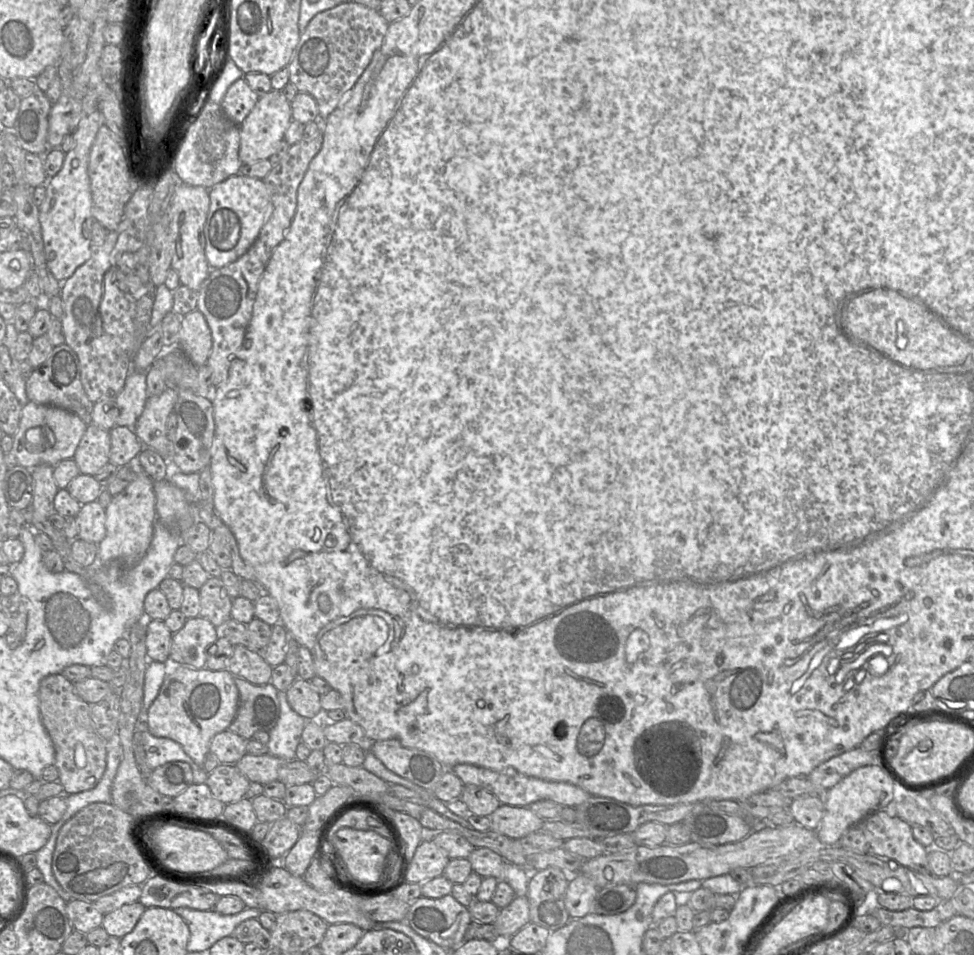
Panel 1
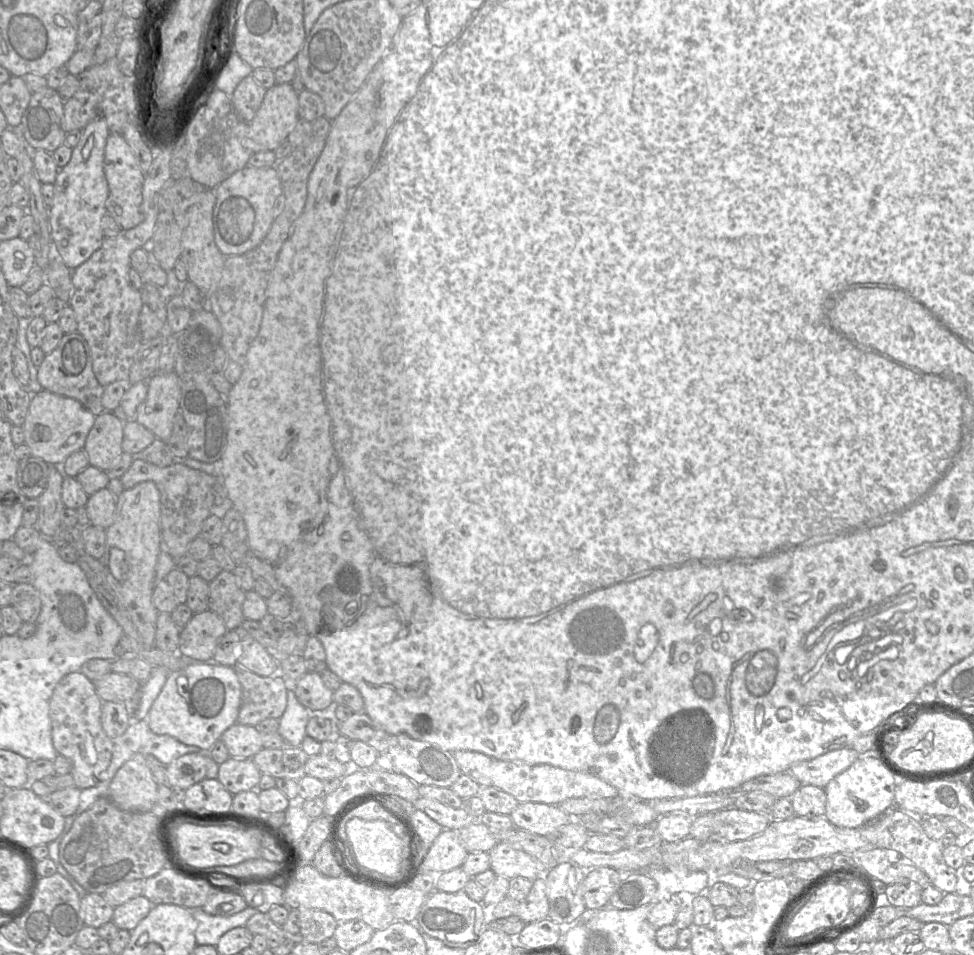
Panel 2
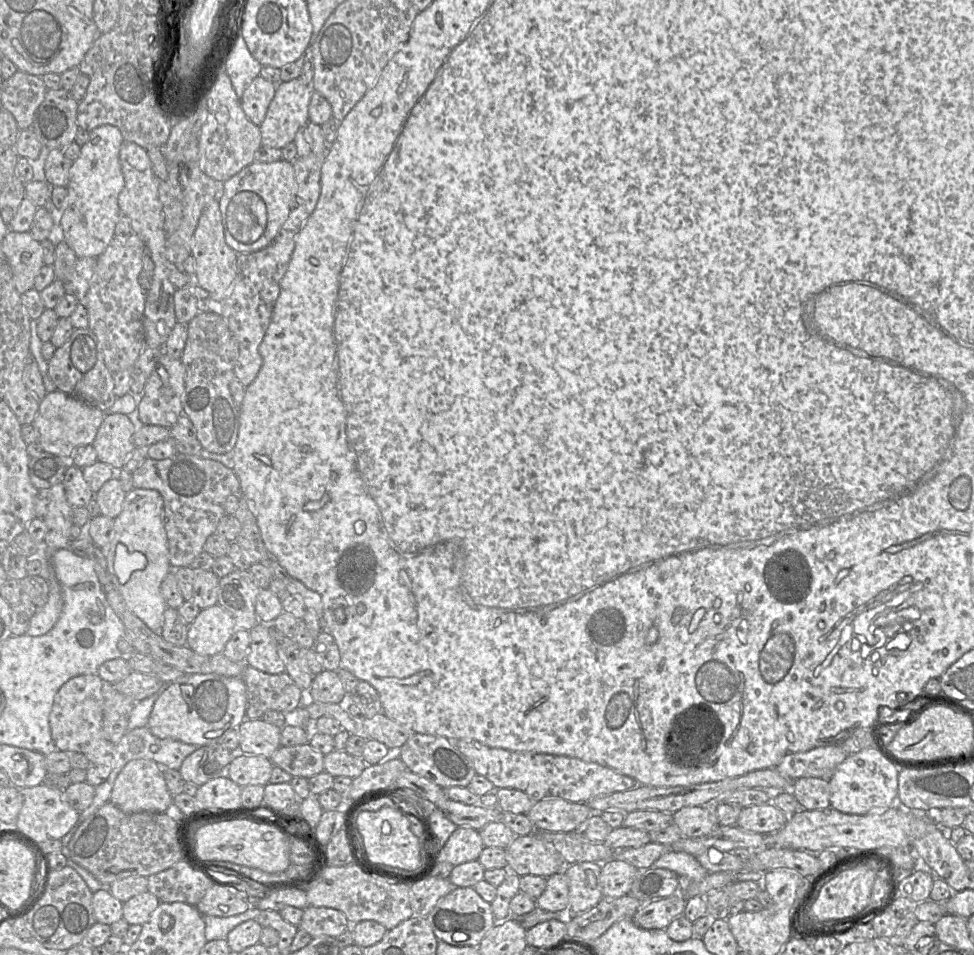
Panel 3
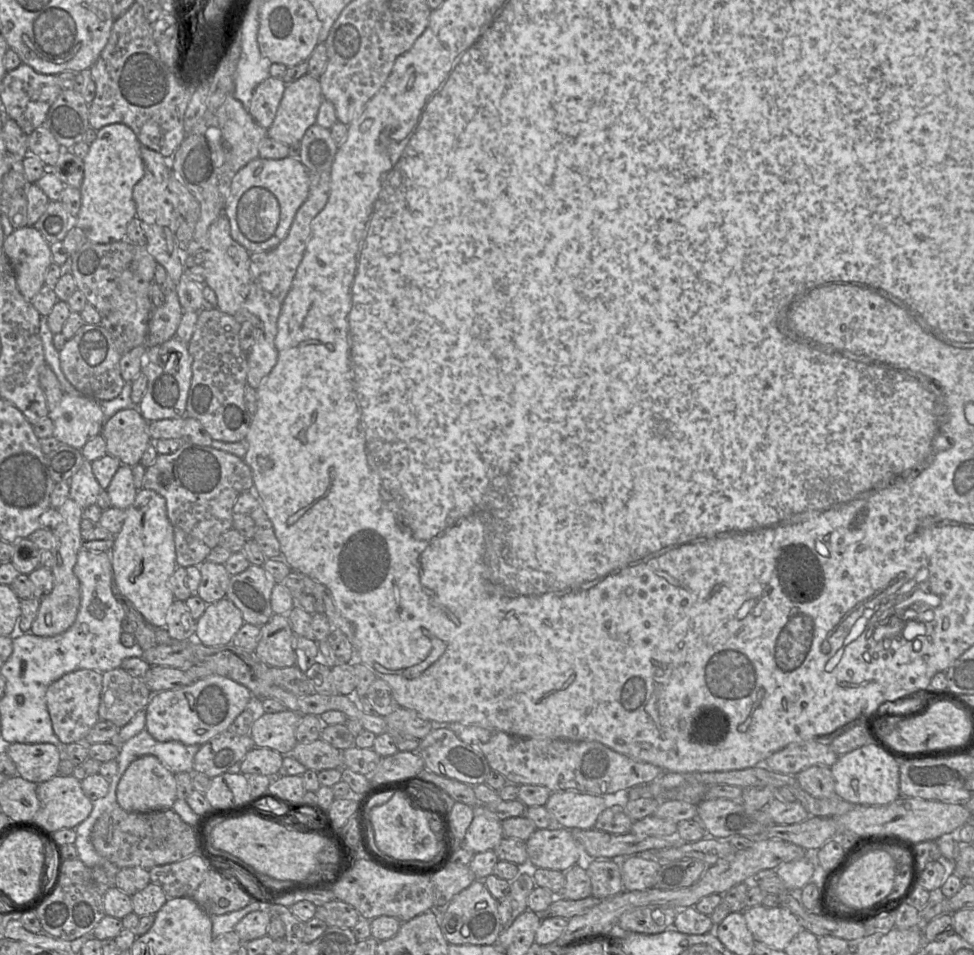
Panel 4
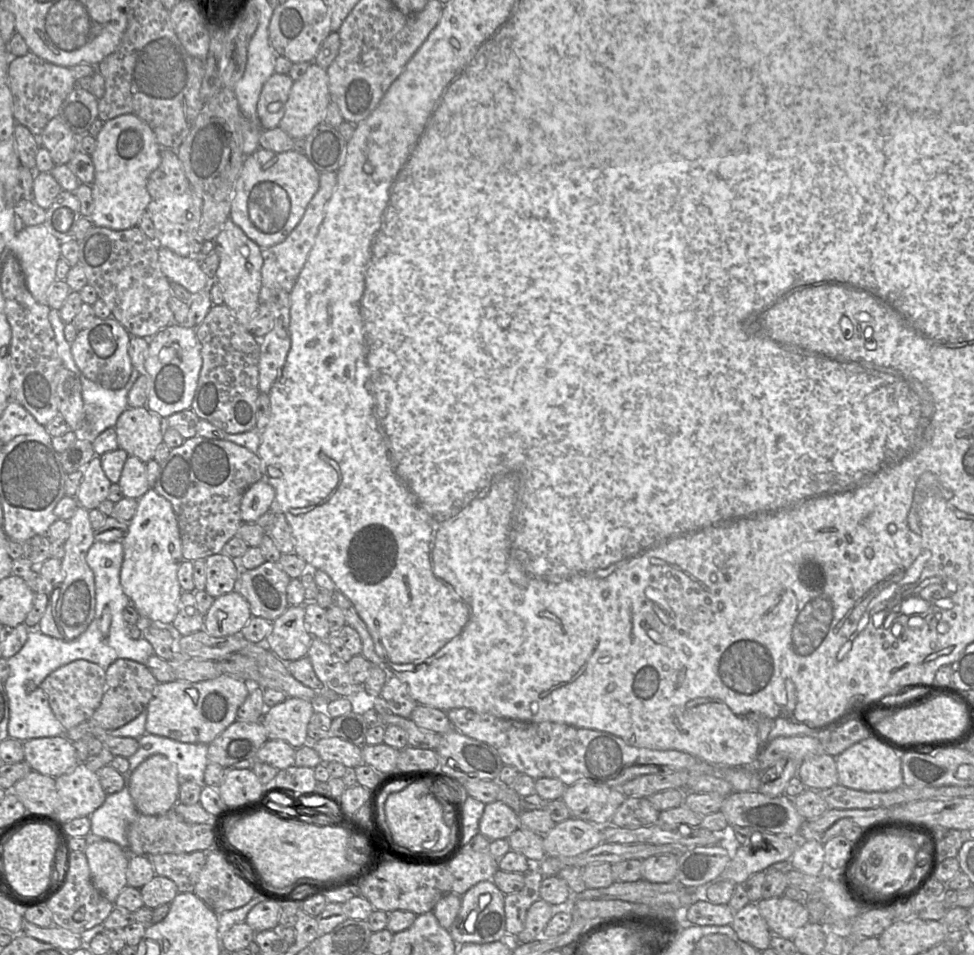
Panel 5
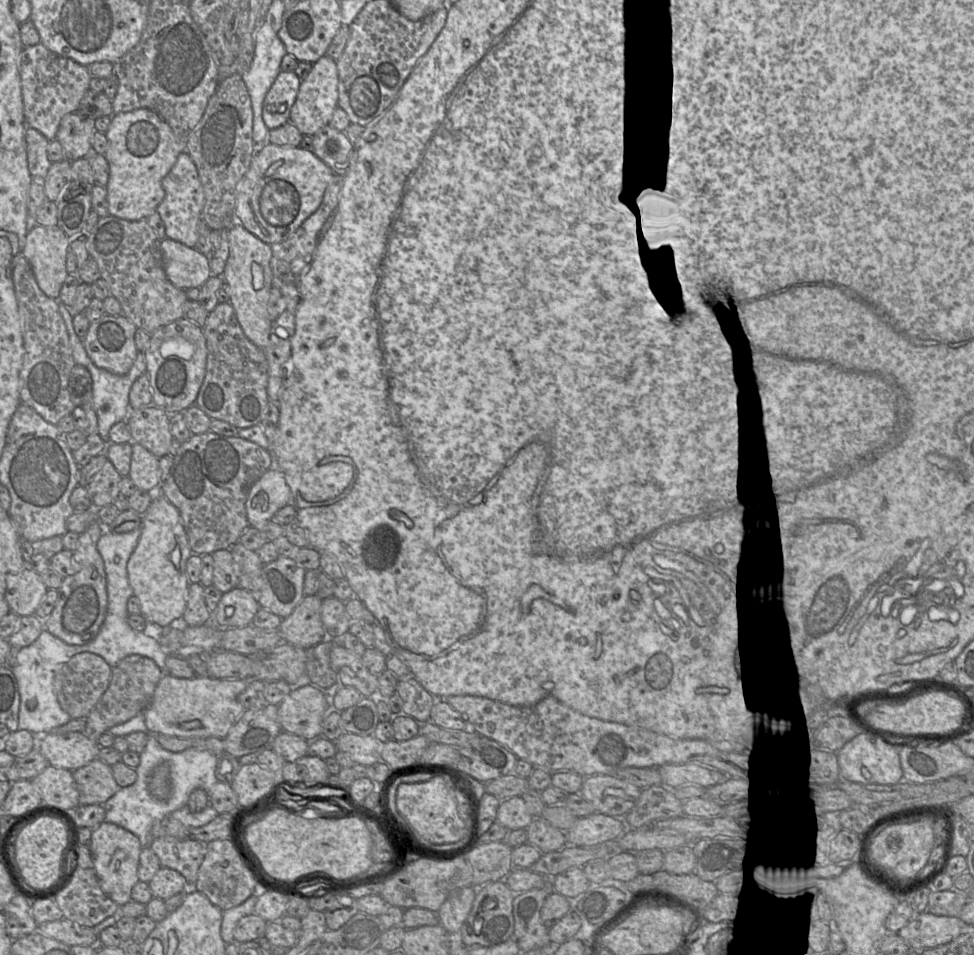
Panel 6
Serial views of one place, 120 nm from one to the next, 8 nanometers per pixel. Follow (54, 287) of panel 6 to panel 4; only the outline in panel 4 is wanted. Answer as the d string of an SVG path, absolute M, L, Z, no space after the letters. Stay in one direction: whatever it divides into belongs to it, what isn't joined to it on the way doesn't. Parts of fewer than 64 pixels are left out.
M25 226L5 238L3 251L14 268L20 293L31 300L45 285L44 273L53 263L50 244L34 226Z

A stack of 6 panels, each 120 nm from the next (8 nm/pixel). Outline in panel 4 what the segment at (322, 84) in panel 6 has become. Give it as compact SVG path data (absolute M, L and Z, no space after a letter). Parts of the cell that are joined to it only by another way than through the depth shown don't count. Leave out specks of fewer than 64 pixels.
M309 74L302 76L291 84L287 84L275 119L267 129L267 136L287 146L300 142L306 130L316 124L322 101L323 95L320 81Z

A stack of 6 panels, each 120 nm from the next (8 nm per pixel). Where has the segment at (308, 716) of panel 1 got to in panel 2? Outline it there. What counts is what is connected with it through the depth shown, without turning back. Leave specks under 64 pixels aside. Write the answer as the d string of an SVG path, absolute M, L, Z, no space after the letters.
M306 673L294 684L294 693L311 713L319 713L333 702L334 692L324 685L319 673Z

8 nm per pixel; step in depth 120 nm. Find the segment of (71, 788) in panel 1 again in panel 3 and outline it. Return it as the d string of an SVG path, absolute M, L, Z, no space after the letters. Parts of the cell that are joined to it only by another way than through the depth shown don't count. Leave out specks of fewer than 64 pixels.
M82 674L64 683L53 699L49 715L52 739L60 751L84 754L90 761L86 770L86 782L92 786L103 783L112 770L114 744L105 736L103 719L103 680L97 674Z

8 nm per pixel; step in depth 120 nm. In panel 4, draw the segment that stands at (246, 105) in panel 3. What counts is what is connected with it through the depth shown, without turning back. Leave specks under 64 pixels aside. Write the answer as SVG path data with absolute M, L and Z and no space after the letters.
M269 77L253 92L248 112L266 130L272 125L286 84L282 79Z

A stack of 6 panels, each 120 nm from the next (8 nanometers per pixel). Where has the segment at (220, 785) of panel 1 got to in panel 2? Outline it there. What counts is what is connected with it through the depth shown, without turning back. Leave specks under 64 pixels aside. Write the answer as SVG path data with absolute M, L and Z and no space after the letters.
M230 757L219 765L217 779L235 795L242 791L257 790L262 775L252 759Z

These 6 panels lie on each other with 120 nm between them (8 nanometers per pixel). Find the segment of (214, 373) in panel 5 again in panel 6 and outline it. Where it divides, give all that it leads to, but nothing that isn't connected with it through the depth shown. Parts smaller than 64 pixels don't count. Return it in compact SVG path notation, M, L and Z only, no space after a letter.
M229 302L219 303L209 313L202 329L206 340L207 364L196 405L210 418L225 421L237 428L261 423L270 402L267 393L268 362L264 350L246 337Z

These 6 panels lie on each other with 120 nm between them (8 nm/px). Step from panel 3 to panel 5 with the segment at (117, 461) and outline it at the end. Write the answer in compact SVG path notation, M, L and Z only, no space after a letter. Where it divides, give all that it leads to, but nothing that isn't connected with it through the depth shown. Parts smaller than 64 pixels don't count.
M146 406L128 407L114 426L118 448L146 463L153 459L156 448L163 442L163 419Z

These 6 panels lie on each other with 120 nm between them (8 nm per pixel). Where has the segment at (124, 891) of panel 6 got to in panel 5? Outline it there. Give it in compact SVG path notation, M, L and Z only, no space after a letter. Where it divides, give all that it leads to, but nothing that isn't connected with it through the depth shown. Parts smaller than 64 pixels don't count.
M91 839L84 853L95 887L114 904L122 889L127 886L129 853L115 842L104 839Z

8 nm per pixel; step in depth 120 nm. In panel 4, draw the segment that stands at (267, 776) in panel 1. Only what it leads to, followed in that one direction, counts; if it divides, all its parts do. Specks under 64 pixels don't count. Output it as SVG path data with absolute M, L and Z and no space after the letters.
M318 739L310 743L298 743L289 754L308 770L319 772L343 767L342 751Z

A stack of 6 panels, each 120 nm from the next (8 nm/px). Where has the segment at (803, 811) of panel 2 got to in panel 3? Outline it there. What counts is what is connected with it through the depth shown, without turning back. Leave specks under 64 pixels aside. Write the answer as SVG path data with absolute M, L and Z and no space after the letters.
M802 777L790 781L789 790L800 809L820 810L831 807L829 781L817 777Z

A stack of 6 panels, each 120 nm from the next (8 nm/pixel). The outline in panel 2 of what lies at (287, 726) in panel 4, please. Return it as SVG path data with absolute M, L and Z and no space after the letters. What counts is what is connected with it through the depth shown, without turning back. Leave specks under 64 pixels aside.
M235 723L223 733L220 740L225 744L230 757L252 759L263 749L263 734L256 726Z

